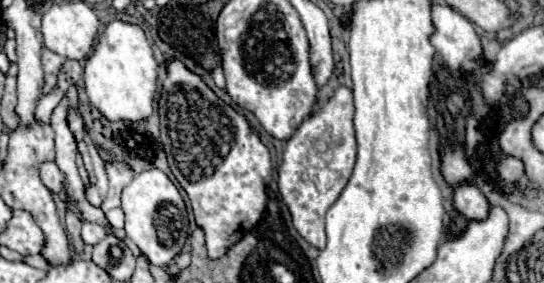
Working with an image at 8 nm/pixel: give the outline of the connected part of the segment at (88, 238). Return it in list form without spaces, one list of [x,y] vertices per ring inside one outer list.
[[[83,222],[81,238],[83,238],[85,244],[91,244],[91,246],[93,246],[93,244],[101,242],[105,236],[107,236],[107,232],[105,232],[103,226],[99,226],[99,224],[91,224],[91,222]]]

